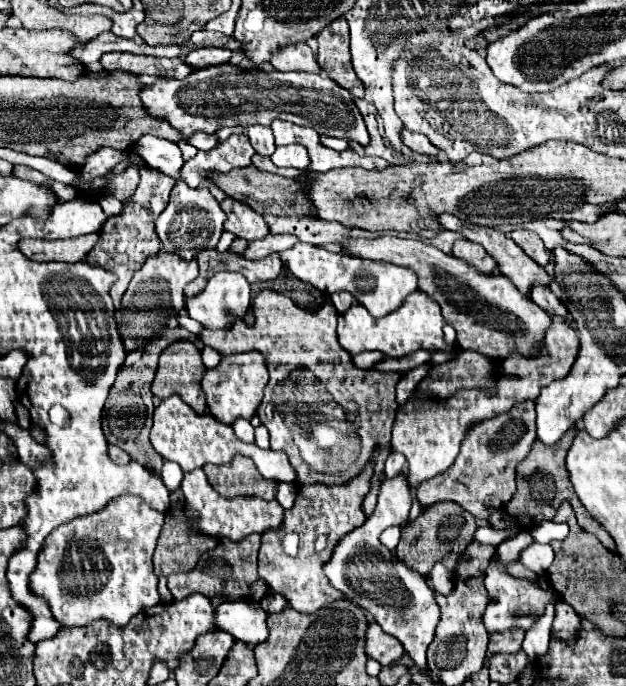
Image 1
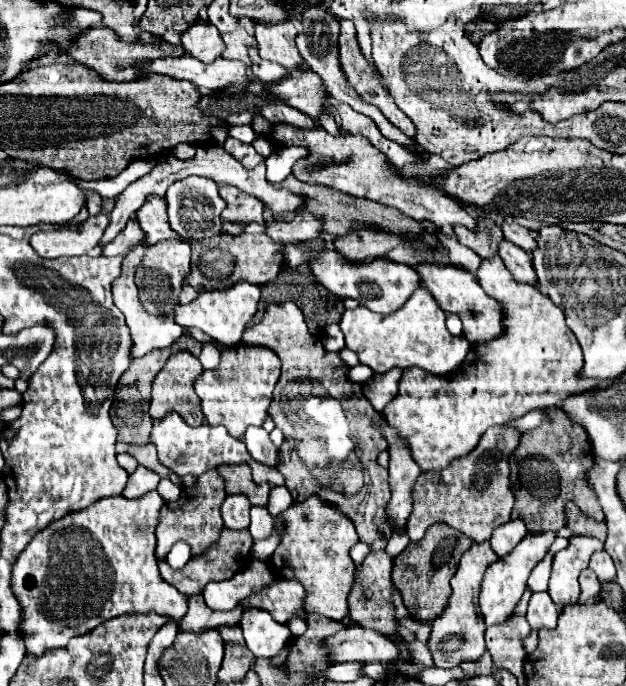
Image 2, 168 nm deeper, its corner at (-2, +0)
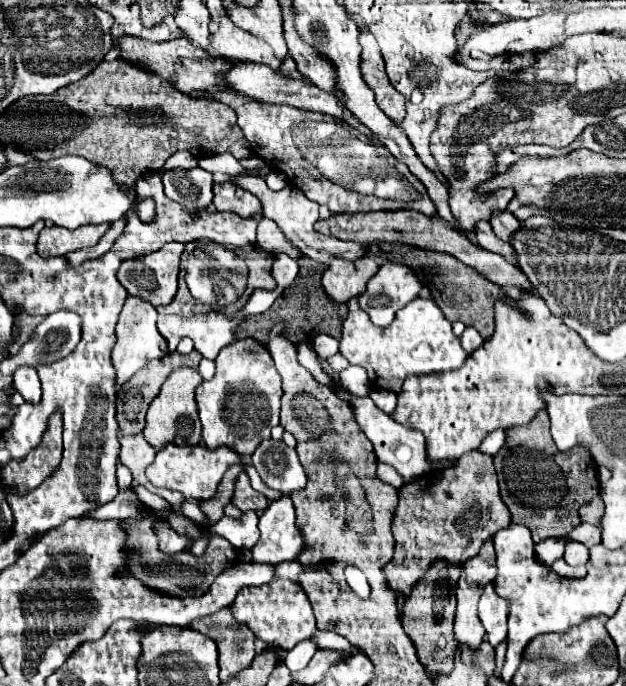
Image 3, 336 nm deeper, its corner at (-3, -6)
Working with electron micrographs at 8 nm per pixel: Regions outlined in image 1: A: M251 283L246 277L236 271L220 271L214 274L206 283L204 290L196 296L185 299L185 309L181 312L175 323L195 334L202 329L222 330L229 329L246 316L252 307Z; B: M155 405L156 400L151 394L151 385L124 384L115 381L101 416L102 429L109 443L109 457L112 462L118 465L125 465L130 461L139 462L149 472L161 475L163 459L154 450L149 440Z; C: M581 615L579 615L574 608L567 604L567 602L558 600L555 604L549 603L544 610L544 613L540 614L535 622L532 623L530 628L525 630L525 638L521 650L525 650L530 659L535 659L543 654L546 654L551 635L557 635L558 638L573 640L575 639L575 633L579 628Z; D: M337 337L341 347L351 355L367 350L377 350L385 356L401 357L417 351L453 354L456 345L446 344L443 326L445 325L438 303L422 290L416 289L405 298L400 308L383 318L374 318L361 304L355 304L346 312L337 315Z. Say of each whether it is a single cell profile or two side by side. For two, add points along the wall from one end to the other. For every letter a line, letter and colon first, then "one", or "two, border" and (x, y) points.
A: two, border (184, 312), (194, 319), (203, 328)
B: two, border (109, 445), (121, 447), (132, 460)
C: two, border (555, 604), (551, 628), (552, 634)
D: one

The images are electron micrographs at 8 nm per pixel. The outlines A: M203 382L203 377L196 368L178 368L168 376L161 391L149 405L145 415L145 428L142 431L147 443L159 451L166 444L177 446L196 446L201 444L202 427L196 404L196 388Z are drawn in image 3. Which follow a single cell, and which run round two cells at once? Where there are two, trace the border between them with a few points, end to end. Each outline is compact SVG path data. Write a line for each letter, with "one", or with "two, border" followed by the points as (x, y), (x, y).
A: one

